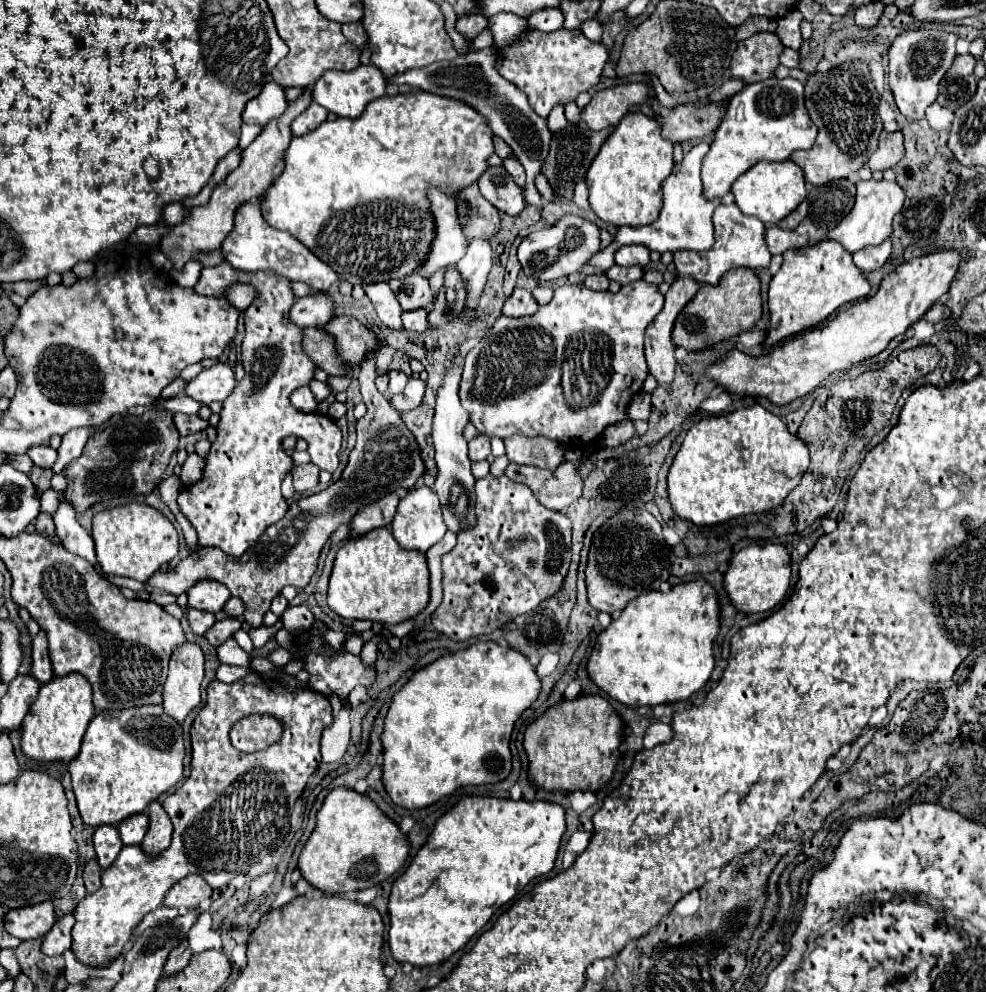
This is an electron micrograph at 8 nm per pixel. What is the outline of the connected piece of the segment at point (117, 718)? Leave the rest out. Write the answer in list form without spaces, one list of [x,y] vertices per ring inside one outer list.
[[[134,706],[98,712],[82,740],[80,754],[68,762],[80,818],[88,826],[118,826],[124,818],[144,812],[152,800],[168,792],[184,774],[184,736],[162,706]]]

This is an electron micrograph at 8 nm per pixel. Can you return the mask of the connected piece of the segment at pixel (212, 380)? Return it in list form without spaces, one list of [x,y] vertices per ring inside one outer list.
[[[216,364],[212,368],[204,368],[192,382],[186,386],[186,394],[202,404],[210,404],[214,400],[224,402],[226,396],[234,390],[234,370],[228,364]]]

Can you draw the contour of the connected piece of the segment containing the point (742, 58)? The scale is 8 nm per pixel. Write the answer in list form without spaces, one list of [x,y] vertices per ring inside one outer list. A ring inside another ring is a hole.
[[[758,32],[738,42],[736,52],[732,54],[730,76],[742,80],[744,84],[774,78],[782,52],[784,46],[774,32]]]

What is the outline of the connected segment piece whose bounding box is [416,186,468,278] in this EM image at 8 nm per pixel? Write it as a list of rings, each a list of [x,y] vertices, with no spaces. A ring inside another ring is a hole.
[[[428,188],[426,192],[430,212],[436,220],[436,238],[432,240],[432,250],[428,252],[424,264],[416,270],[416,274],[430,278],[434,272],[456,264],[464,252],[468,250],[468,238],[464,236],[464,228],[456,214],[456,194],[448,194],[440,188]]]

